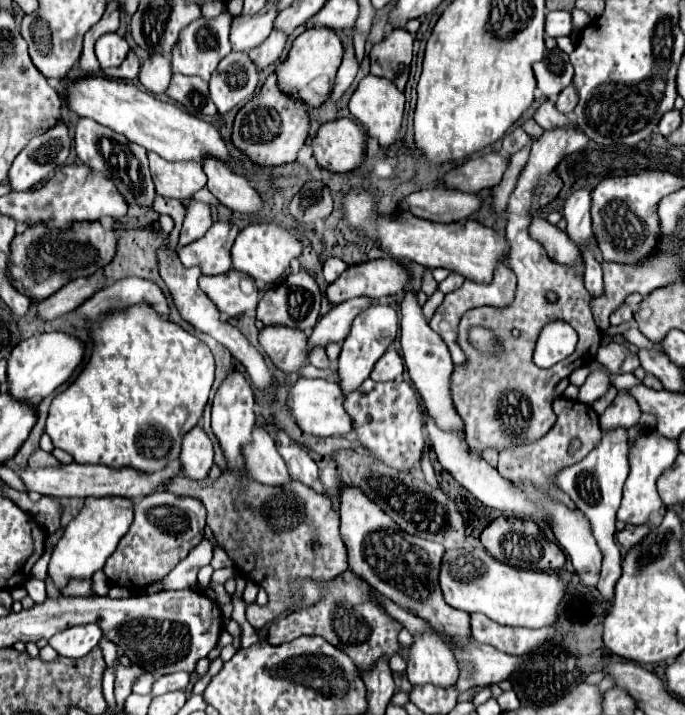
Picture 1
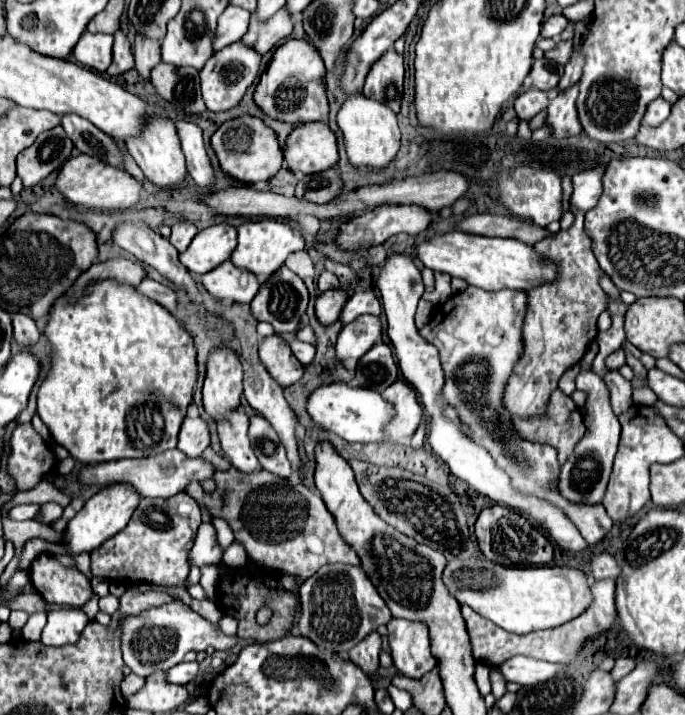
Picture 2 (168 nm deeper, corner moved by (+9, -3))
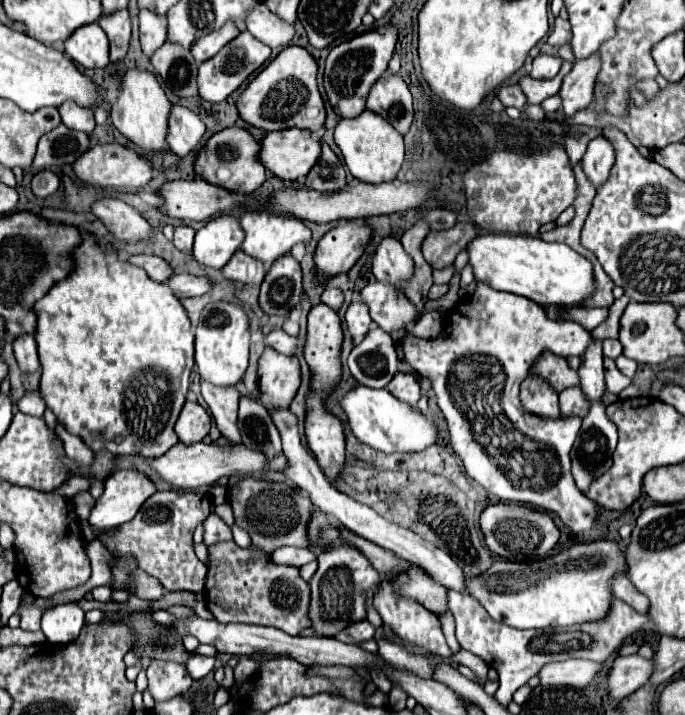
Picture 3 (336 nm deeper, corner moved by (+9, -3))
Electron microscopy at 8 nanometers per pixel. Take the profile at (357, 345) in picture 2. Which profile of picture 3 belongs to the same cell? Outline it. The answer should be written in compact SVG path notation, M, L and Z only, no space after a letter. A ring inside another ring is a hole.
M354 299L346 311L346 325L352 337L364 337L364 333L370 329L370 323L372 319L368 315L368 307L360 299Z

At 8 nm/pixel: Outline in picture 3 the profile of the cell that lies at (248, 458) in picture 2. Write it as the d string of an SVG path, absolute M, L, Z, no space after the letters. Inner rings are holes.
M200 379L200 389L202 397L208 403L216 425L220 433L230 441L230 443L240 443L240 431L236 429L236 409L238 409L238 399L240 393L236 387L216 387L204 379Z

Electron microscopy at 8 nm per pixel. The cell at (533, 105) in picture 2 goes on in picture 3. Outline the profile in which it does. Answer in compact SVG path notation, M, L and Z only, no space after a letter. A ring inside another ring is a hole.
M502 85L500 89L496 89L496 97L502 101L504 107L524 109L526 105L526 97L518 85Z

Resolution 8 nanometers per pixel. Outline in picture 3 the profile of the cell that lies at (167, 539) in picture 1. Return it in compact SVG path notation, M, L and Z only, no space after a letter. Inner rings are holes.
M158 491L144 501L136 517L116 529L114 535L100 535L98 539L106 543L108 549L122 555L134 555L138 567L148 575L156 577L168 591L204 591L206 565L194 555L192 533L200 521L212 511L212 501L208 495L196 491Z

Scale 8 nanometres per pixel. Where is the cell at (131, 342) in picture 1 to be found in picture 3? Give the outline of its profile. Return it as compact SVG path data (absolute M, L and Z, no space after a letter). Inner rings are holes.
M80 229L82 233L82 243L72 251L72 261L74 261L74 271L58 281L40 301L36 301L34 305L34 313L38 319L36 325L36 343L38 343L38 355L40 355L40 363L42 363L42 381L40 381L40 393L44 395L46 405L54 411L56 419L72 433L78 435L92 451L100 451L100 449L108 449L116 455L144 455L144 457L162 457L172 445L176 445L180 439L174 433L174 423L180 415L180 409L184 405L186 393L188 393L188 385L190 385L190 371L194 367L194 333L190 327L190 319L186 315L186 309L182 307L182 303L178 301L178 297L174 295L174 291L164 285L158 283L154 279L150 279L144 269L132 265L126 259L120 259L118 251L114 247L102 247L96 241L92 241L92 237L88 235L86 229Z

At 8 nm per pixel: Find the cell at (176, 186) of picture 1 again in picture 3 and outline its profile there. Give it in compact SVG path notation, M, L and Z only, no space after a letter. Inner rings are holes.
M128 69L122 75L120 81L120 93L118 99L112 103L112 123L114 127L128 137L132 143L140 145L142 151L162 151L166 149L166 127L168 127L168 113L170 113L170 101L160 87L154 73L144 69Z

